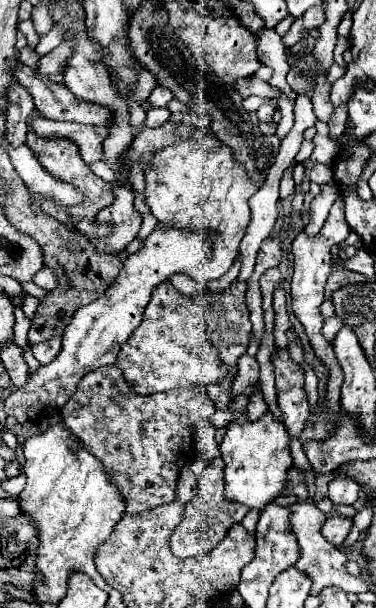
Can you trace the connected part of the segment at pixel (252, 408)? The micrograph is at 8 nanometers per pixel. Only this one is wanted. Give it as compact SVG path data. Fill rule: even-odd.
M261 389L252 392L249 403L246 407L248 419L251 421L257 420L267 411L268 406L263 399Z

